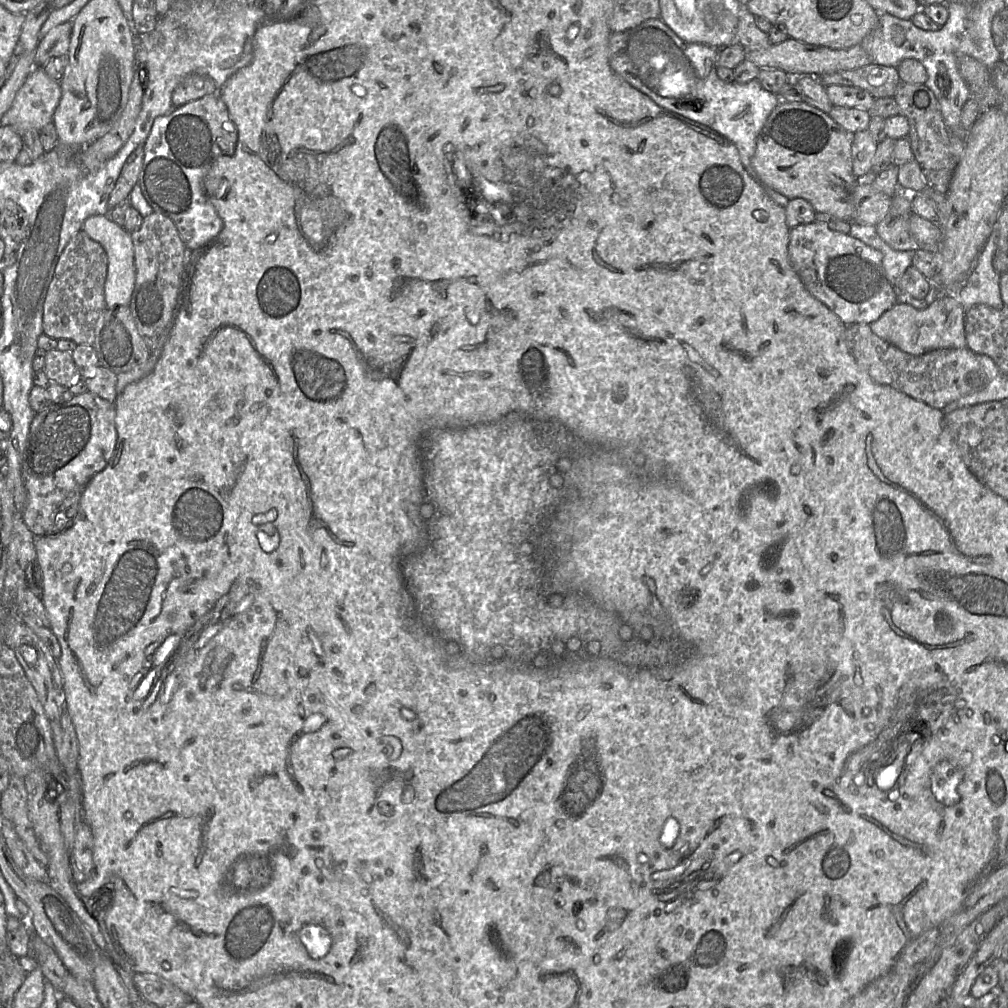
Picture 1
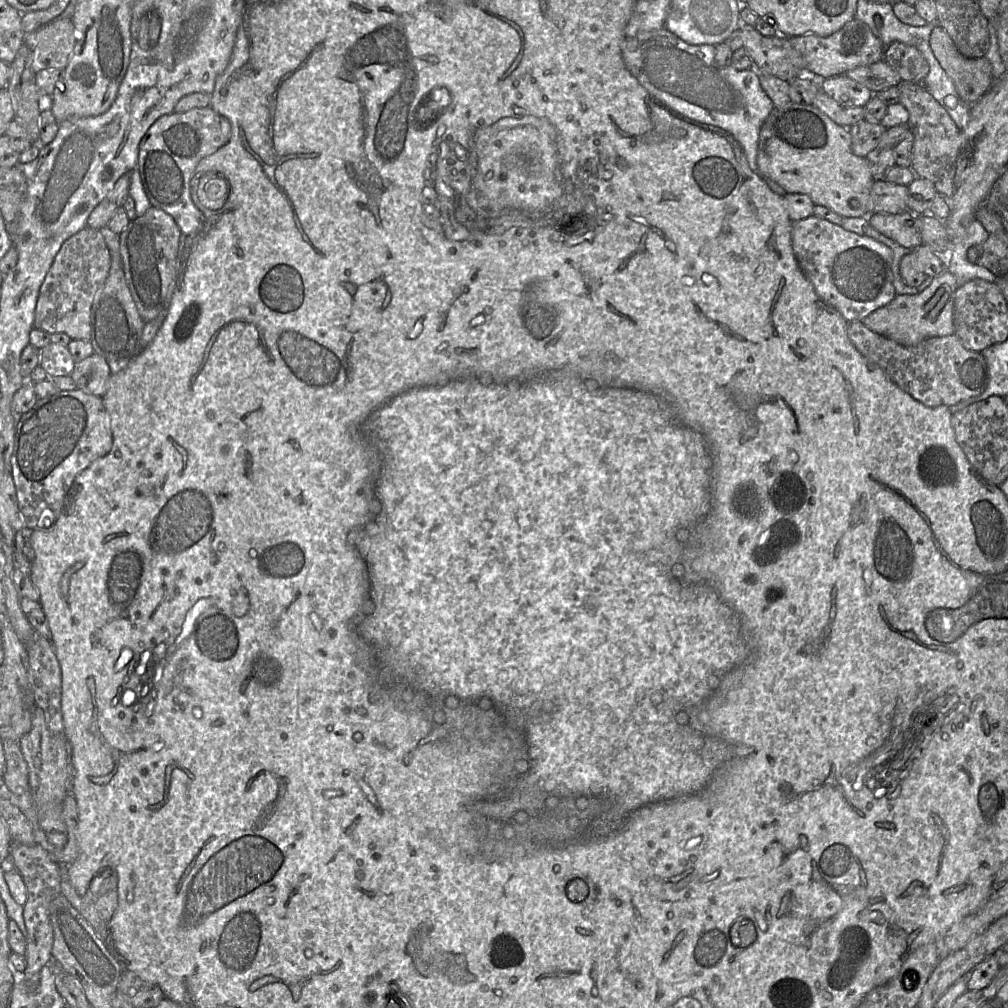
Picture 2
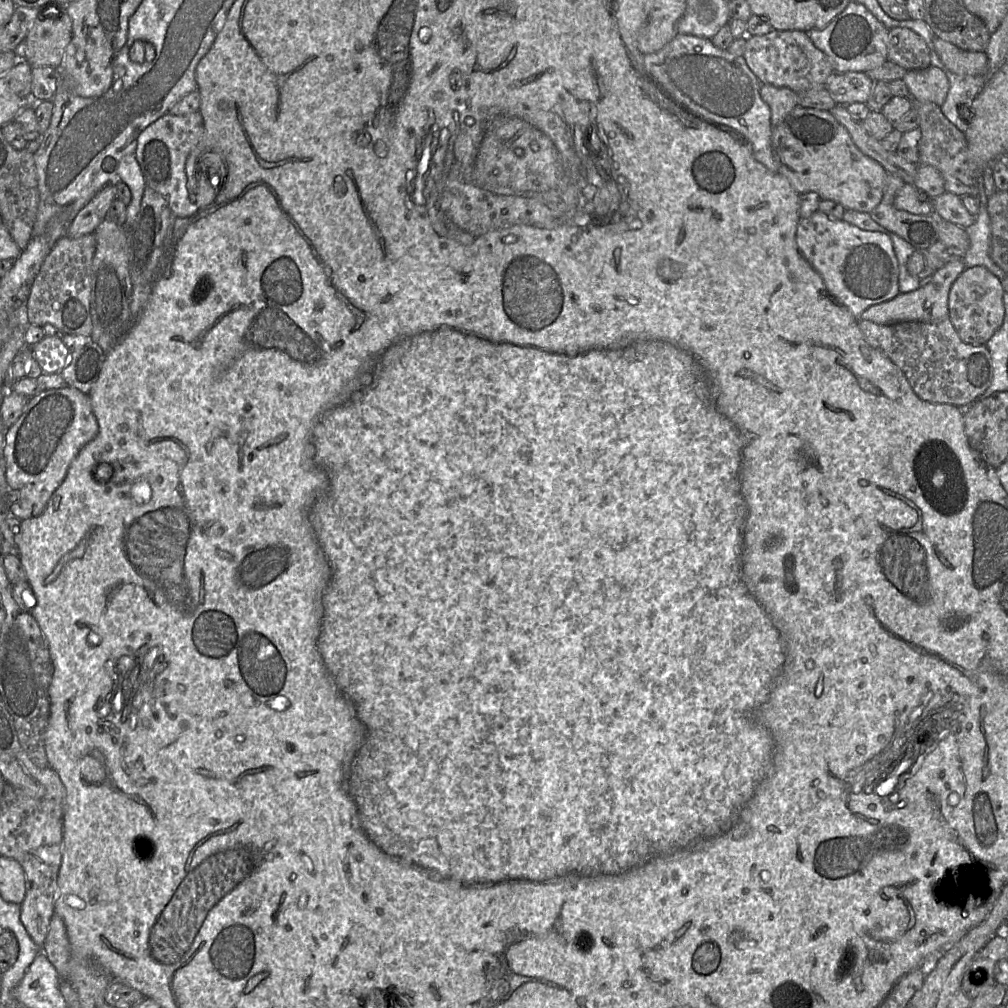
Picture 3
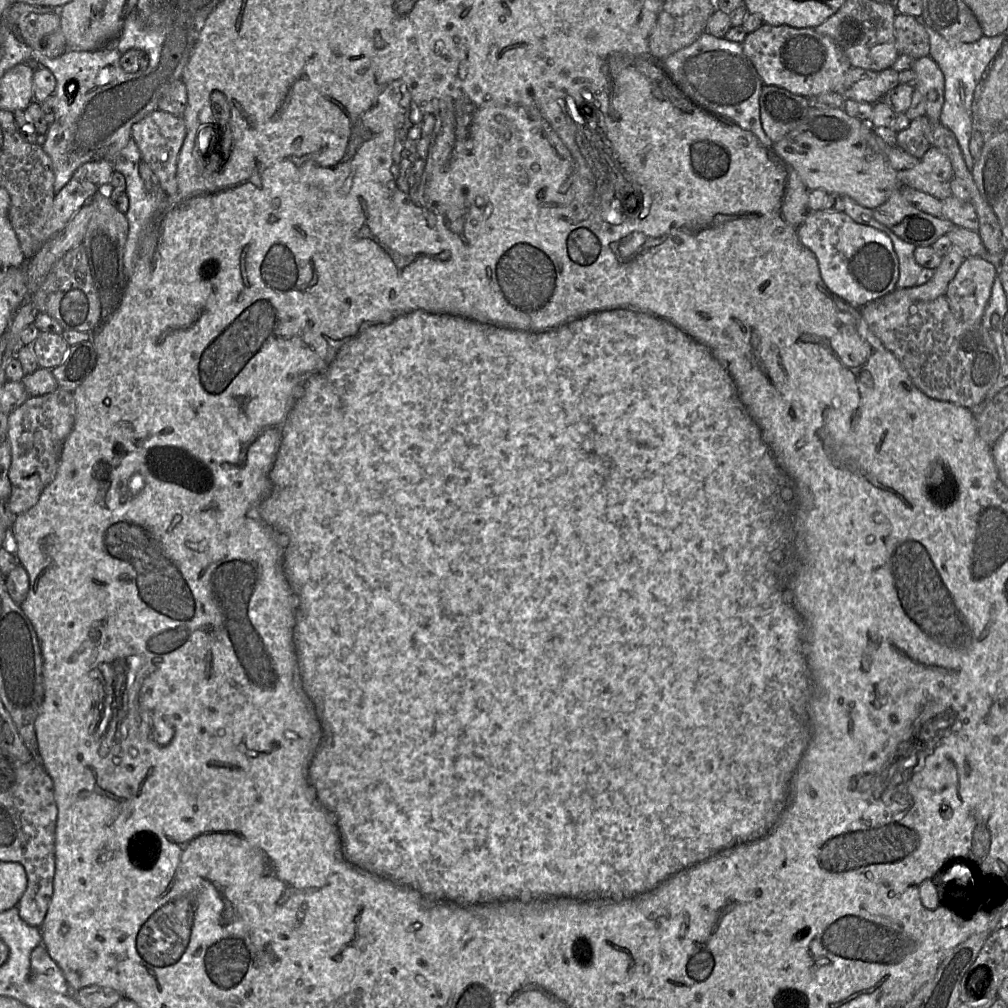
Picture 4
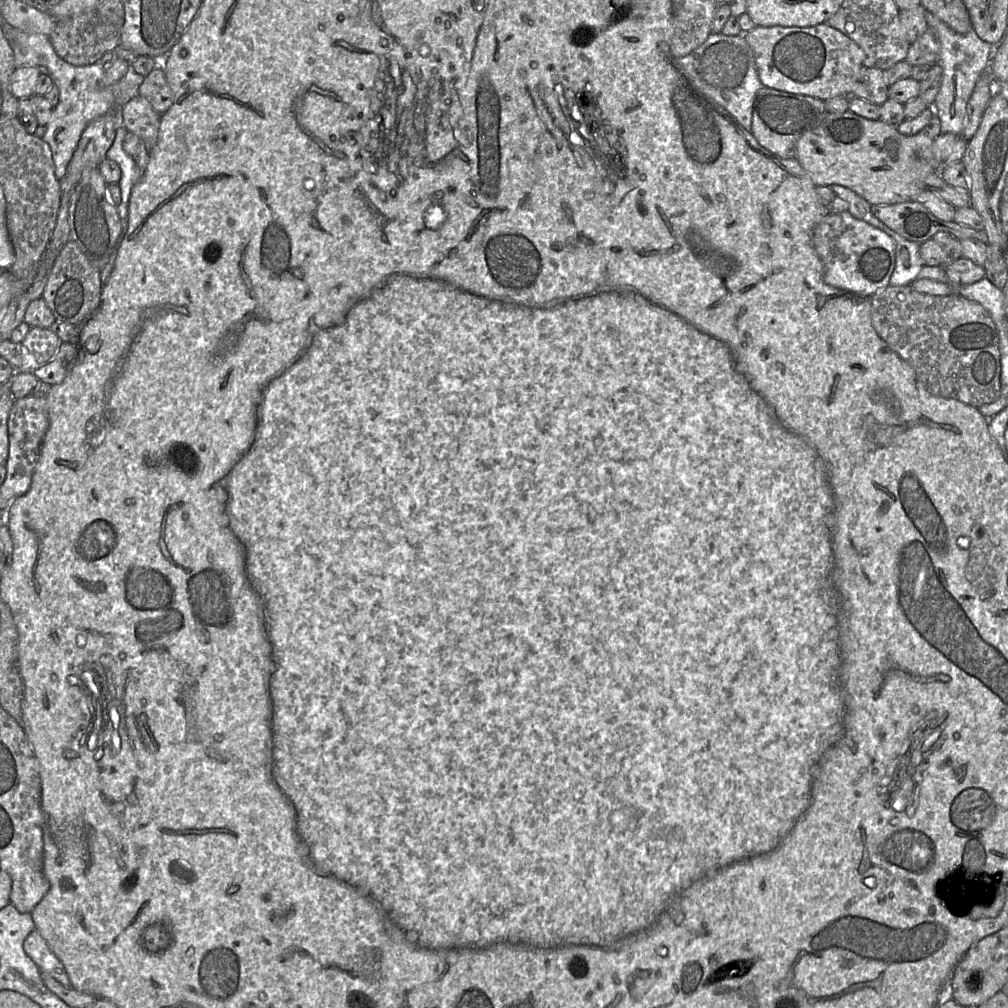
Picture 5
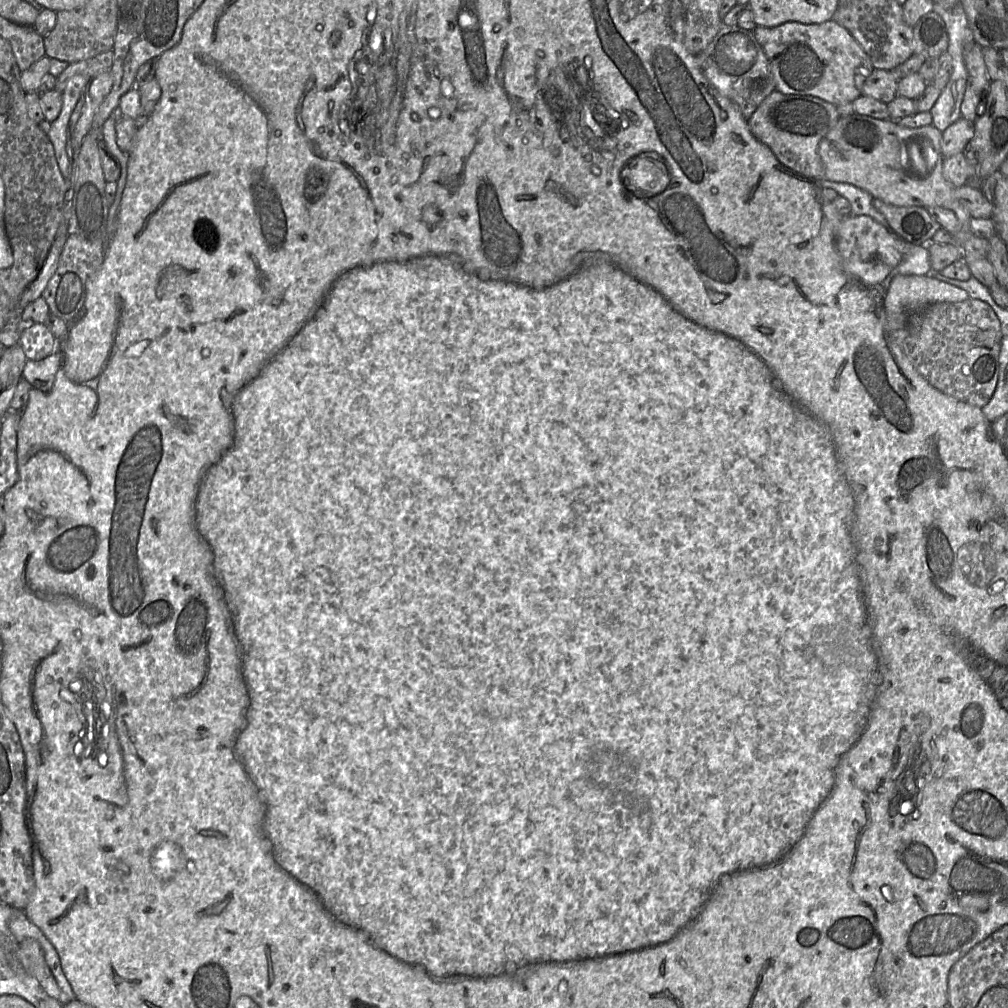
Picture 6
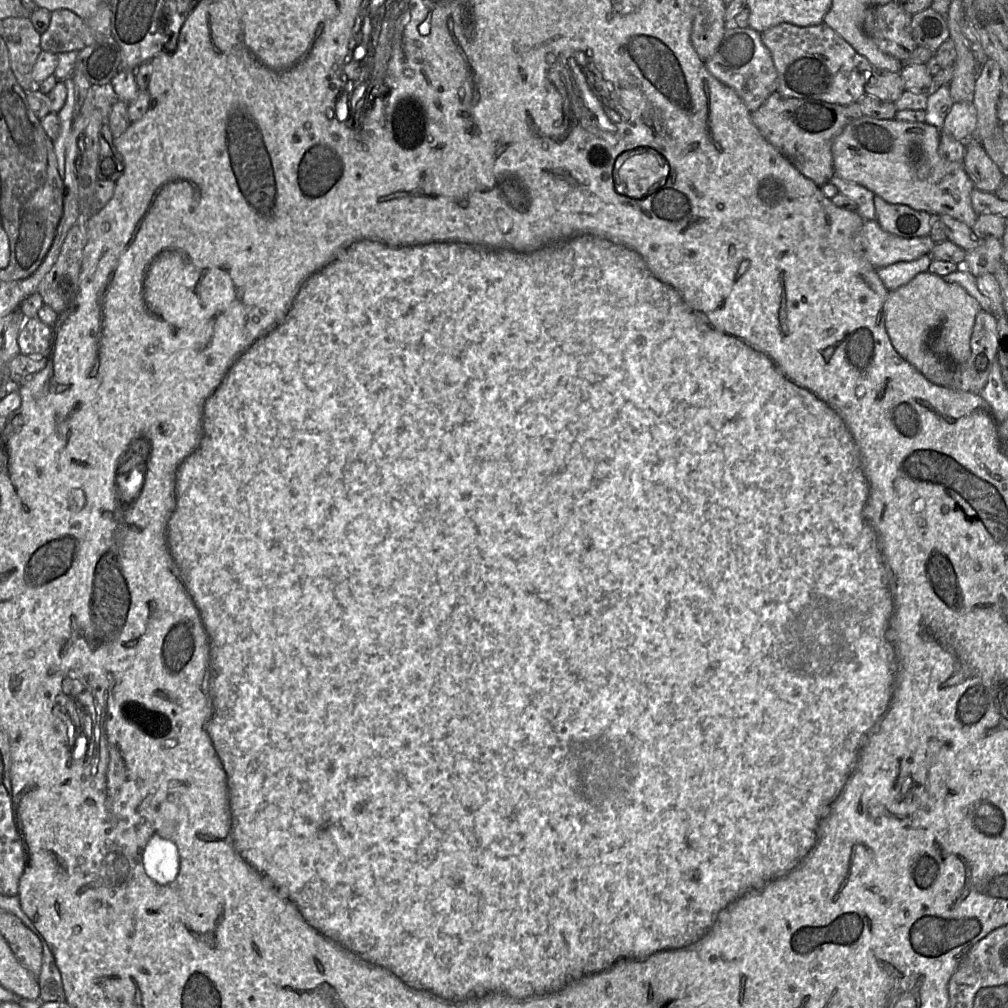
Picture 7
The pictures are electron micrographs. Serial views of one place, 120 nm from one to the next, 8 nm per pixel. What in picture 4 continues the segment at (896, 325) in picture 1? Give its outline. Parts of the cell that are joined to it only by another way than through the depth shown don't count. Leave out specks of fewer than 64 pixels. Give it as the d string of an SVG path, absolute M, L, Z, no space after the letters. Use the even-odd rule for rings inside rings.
M952 246L942 257L940 265L928 282L918 287L895 289L879 299L882 299L883 303L895 303L904 297L914 301L928 301L945 296L949 282L965 259L961 252Z

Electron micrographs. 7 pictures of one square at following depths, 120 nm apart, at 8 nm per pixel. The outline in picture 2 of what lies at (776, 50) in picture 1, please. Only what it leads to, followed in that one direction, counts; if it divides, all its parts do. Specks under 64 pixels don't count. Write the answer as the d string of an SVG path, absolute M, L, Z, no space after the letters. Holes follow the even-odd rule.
M856 17L829 36L807 34L789 37L789 41L803 59L803 74L813 74L818 79L844 75L856 67L878 62L883 59L885 51L881 39Z

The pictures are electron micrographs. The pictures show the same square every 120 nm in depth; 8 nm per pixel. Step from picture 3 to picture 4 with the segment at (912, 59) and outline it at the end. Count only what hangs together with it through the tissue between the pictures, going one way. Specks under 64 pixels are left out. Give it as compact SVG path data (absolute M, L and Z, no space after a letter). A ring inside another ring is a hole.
M897 13L894 35L899 55L906 54L915 60L929 56L929 36L916 17Z

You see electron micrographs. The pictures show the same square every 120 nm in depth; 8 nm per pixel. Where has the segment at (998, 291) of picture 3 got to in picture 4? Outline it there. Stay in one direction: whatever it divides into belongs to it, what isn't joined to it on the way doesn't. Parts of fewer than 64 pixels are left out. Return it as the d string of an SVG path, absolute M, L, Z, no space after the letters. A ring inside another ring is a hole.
M983 258L964 260L945 294L956 318L968 324L982 323L996 276L994 265Z

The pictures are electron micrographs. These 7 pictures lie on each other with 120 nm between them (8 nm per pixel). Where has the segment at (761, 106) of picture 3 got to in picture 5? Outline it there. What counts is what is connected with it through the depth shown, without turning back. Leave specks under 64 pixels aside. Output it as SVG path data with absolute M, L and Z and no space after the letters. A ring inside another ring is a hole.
M711 33L702 45L690 54L675 59L675 63L699 93L722 107L740 126L750 131L754 101L763 85L744 34L727 36Z

